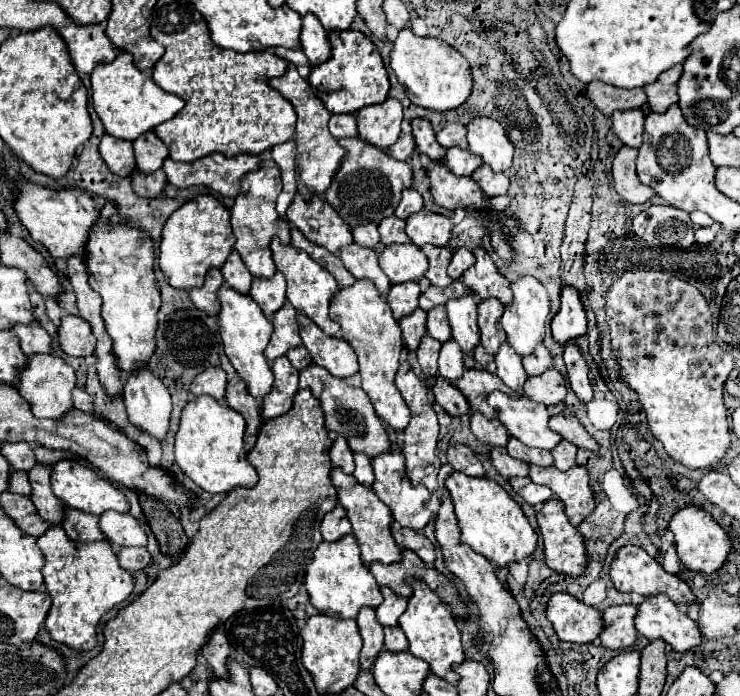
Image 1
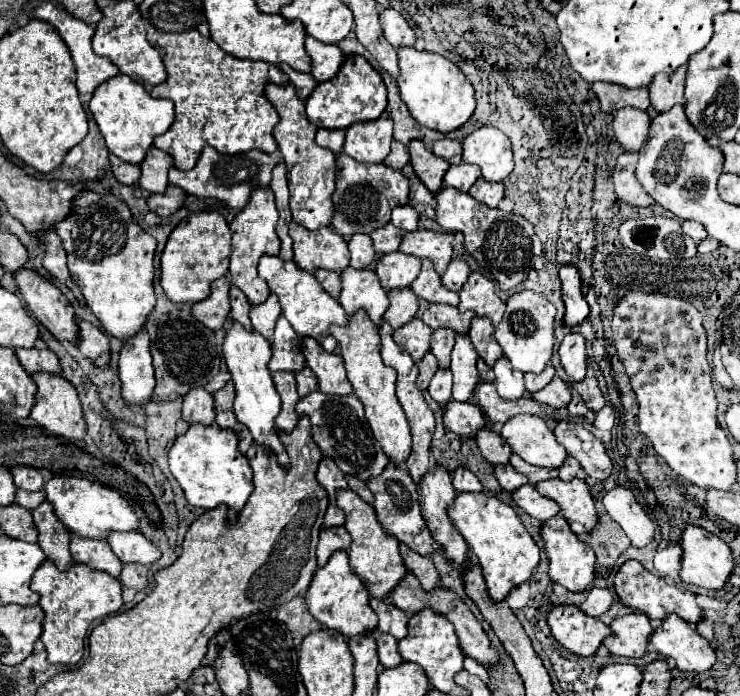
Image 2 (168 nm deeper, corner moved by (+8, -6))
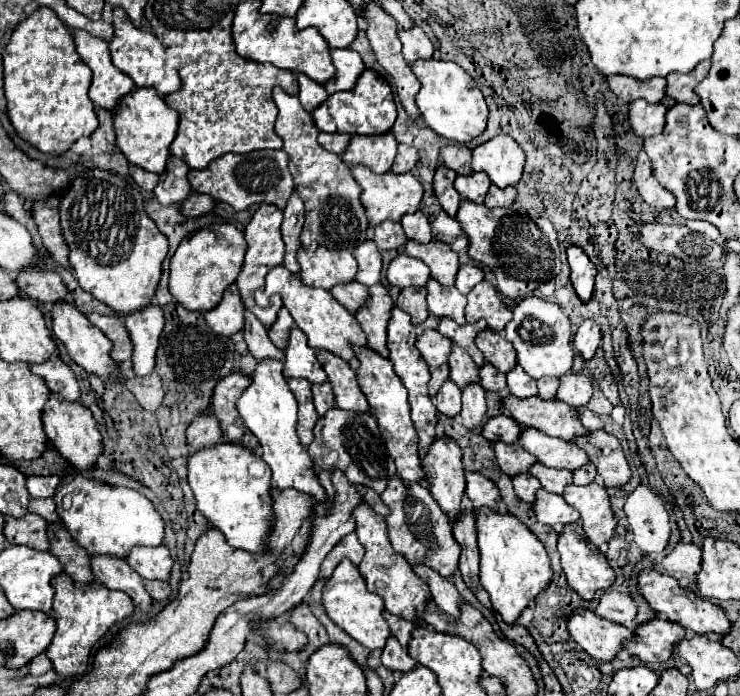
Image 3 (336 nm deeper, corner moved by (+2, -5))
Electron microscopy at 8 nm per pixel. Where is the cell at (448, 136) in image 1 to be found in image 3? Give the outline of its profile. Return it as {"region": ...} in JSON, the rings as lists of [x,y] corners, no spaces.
{"region":[[[448,144],[440,150],[440,158],[444,166],[450,166],[458,174],[470,174],[470,162],[472,162],[472,150],[464,144]]]}

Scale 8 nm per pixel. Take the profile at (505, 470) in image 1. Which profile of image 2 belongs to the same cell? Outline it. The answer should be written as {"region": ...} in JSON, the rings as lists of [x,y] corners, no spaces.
{"region":[[[504,465],[504,467],[496,467],[496,479],[498,483],[504,487],[504,491],[516,491],[518,487],[528,483],[528,477],[524,477],[522,473],[518,473],[512,465]]]}

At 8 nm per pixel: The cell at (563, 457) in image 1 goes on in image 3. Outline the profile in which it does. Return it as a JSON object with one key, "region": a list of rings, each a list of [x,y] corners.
{"region":[[[592,464],[580,466],[572,474],[574,474],[574,484],[590,484],[594,480],[594,476],[596,476],[596,468]]]}

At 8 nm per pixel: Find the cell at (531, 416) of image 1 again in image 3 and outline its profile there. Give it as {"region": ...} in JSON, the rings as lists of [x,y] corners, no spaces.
{"region":[[[522,430],[518,444],[526,448],[530,454],[538,458],[538,462],[546,464],[548,468],[566,468],[576,470],[588,462],[584,450],[580,450],[574,442],[566,442],[560,438],[552,438],[542,434],[540,430]]]}

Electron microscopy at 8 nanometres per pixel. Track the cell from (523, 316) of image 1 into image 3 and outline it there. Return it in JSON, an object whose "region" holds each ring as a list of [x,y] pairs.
{"region":[[[526,296],[514,306],[514,318],[504,328],[504,338],[512,342],[518,352],[518,364],[534,380],[542,376],[564,376],[572,368],[574,350],[570,344],[570,320],[558,304],[546,302],[538,296]]]}

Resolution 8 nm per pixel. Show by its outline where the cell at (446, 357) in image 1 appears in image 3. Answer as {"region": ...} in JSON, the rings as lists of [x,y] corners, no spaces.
{"region":[[[446,380],[442,384],[442,388],[438,390],[436,408],[438,408],[438,412],[442,412],[450,418],[460,412],[460,388],[452,380]]]}

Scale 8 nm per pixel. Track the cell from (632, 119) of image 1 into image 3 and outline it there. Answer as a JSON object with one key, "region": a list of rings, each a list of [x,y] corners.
{"region":[[[634,100],[630,104],[628,122],[636,136],[648,138],[664,130],[664,114],[666,114],[666,106],[660,102],[648,104],[646,100]]]}

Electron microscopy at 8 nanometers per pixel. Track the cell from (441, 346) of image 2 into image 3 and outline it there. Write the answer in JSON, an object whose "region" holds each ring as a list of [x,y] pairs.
{"region":[[[452,346],[450,358],[448,358],[448,366],[450,366],[450,378],[460,388],[464,388],[466,382],[480,380],[478,378],[478,366],[472,362],[472,358],[466,354],[466,350],[462,350],[460,346]]]}

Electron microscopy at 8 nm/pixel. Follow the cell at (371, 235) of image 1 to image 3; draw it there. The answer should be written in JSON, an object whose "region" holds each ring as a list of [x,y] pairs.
{"region":[[[372,240],[360,242],[354,248],[354,258],[358,262],[356,280],[362,282],[364,286],[378,284],[380,282],[380,274],[382,274],[382,258],[380,258],[380,252],[378,252],[376,244]]]}

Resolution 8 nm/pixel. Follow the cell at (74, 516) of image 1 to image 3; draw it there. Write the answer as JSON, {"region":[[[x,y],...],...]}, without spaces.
{"region":[[[102,554],[102,556],[90,558],[90,566],[92,566],[94,578],[98,582],[102,582],[104,586],[108,586],[112,590],[126,592],[134,600],[134,604],[140,606],[144,612],[150,610],[152,598],[144,590],[142,578],[138,578],[138,574],[134,574],[134,570],[130,570],[130,566],[124,558],[106,558]]]}

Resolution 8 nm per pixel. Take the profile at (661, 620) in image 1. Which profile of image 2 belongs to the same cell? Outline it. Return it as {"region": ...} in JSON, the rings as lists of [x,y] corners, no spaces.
{"region":[[[668,615],[664,623],[652,633],[650,645],[664,657],[674,659],[676,667],[686,673],[704,673],[716,663],[716,653],[704,637],[696,633],[696,627],[680,619],[678,615]]]}

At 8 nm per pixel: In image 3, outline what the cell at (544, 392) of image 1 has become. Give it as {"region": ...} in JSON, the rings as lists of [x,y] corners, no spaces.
{"region":[[[564,374],[560,378],[560,386],[556,392],[556,398],[566,402],[572,408],[586,406],[592,396],[592,382],[586,376],[580,374]]]}

